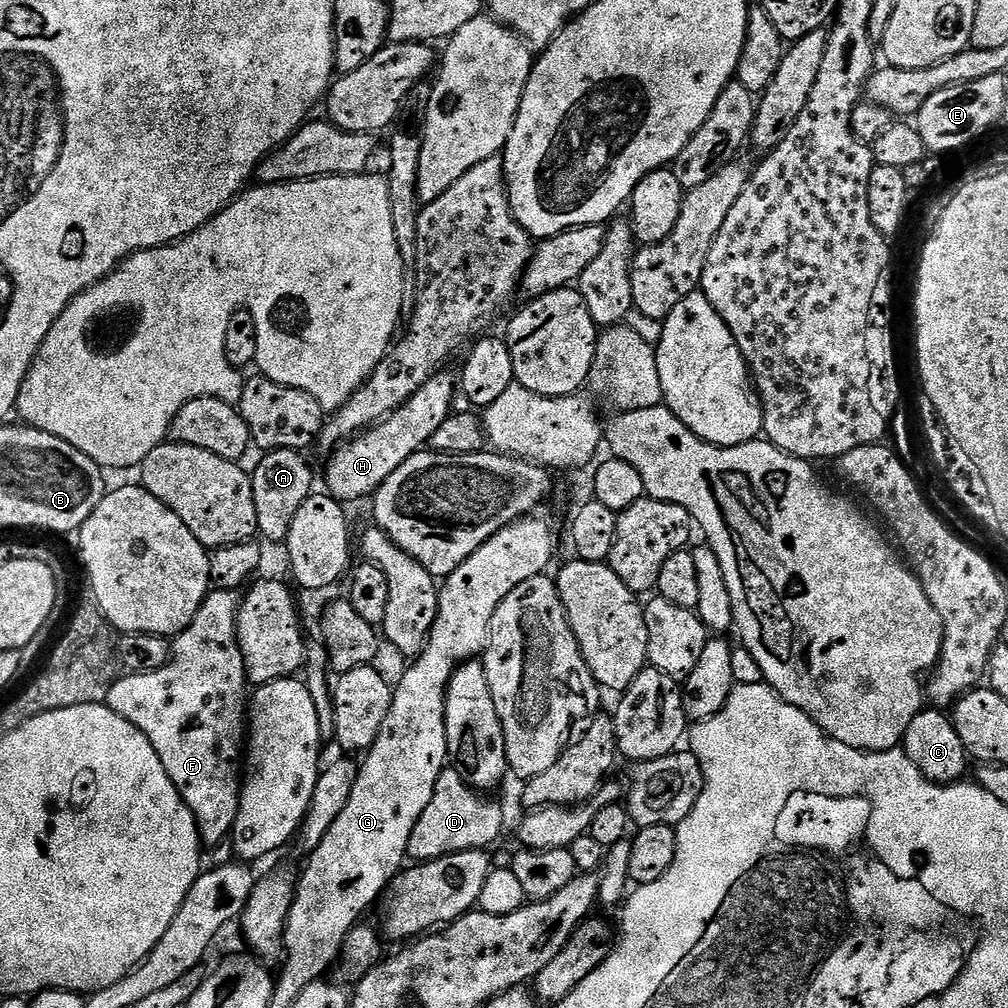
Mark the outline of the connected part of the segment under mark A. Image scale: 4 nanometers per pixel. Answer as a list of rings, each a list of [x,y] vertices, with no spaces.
[[[274,450],[265,452],[259,458],[256,469],[251,469],[254,508],[258,510],[257,533],[268,540],[287,541],[290,526],[294,526],[294,514],[298,514],[302,502],[313,495],[312,468],[308,465],[307,455],[294,450]]]

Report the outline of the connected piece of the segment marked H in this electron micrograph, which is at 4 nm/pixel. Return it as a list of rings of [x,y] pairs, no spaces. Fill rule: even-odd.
[[[441,370],[429,378],[426,386],[422,386],[422,390],[418,390],[418,394],[414,394],[405,404],[398,406],[398,410],[390,413],[385,420],[380,421],[379,424],[373,424],[371,428],[358,433],[351,440],[344,441],[335,452],[327,457],[327,491],[330,495],[341,502],[364,500],[367,496],[368,499],[375,497],[377,490],[386,482],[386,478],[390,478],[390,474],[394,474],[394,470],[398,470],[398,466],[402,466],[402,462],[409,460],[414,453],[421,451],[425,446],[431,445],[438,426],[442,426],[442,422],[446,422],[446,418],[454,411],[452,399],[455,396],[458,396],[458,384],[453,373],[451,376],[448,370]]]

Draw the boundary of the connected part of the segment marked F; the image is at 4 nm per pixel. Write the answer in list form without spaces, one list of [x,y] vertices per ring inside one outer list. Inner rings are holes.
[[[212,590],[202,602],[198,614],[172,640],[172,658],[166,666],[146,674],[121,675],[110,686],[106,707],[126,718],[154,746],[170,782],[190,806],[205,845],[220,844],[232,835],[240,805],[242,753],[246,748],[246,705],[250,700],[250,681],[244,669],[238,642],[236,619],[240,613],[241,593],[236,590]]]

